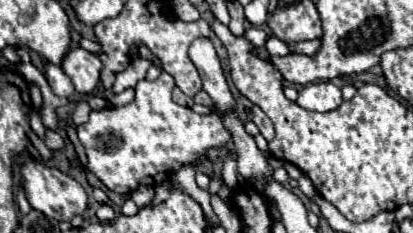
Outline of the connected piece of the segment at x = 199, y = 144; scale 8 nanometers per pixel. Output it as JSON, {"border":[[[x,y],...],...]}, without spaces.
{"border":[[[162,71],[156,81],[142,79],[136,85],[136,97],[124,107],[106,107],[92,111],[88,123],[78,127],[78,139],[86,147],[88,169],[114,193],[132,193],[138,185],[160,185],[182,165],[210,149],[224,149],[230,141],[218,113],[198,115],[190,107],[172,101],[174,79]]]}

